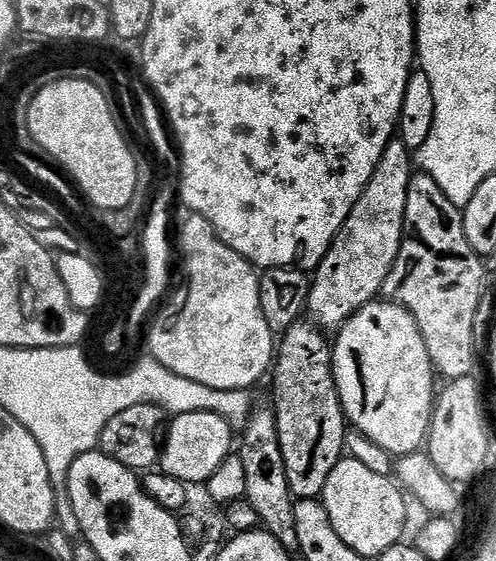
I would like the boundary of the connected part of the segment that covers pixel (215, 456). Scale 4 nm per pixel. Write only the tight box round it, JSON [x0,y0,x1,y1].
[159,413,234,487]

